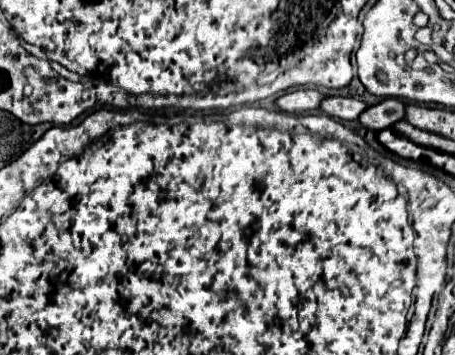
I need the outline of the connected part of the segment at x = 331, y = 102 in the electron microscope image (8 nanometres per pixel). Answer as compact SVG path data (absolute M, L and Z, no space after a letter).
M327 97L323 99L321 103L321 111L331 115L331 117L337 117L337 119L345 119L345 121L355 121L359 119L359 115L367 109L369 105L365 105L363 101L359 99L353 99L353 97Z

